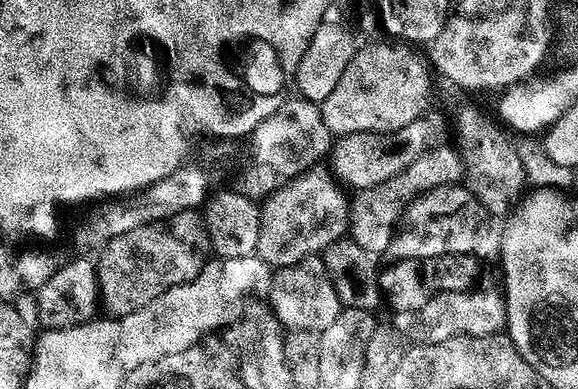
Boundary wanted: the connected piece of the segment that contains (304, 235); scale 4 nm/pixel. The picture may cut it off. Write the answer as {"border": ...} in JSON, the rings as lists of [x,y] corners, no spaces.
{"border":[[[320,169],[305,171],[303,175],[289,178],[281,182],[266,199],[263,200],[260,212],[260,228],[258,229],[258,243],[256,245],[256,255],[261,264],[275,269],[294,265],[298,261],[315,256],[323,252],[335,239],[345,238],[348,229],[348,205],[349,200],[344,199],[345,192],[333,181],[331,176],[323,175]]]}

